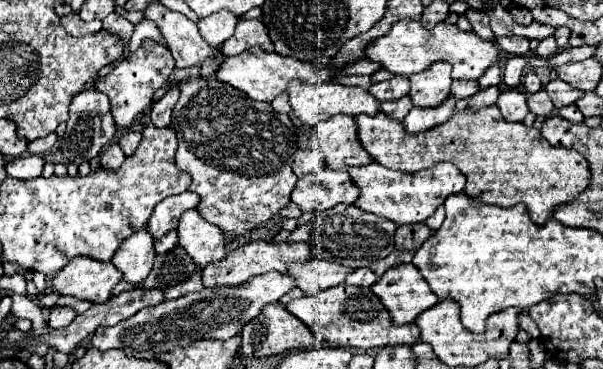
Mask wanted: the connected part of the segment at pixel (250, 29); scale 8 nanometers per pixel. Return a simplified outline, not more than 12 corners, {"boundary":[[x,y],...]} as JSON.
{"boundary":[[241,19],[235,35],[221,45],[233,57],[253,45],[267,53],[273,43],[259,19]]}

